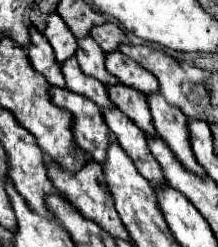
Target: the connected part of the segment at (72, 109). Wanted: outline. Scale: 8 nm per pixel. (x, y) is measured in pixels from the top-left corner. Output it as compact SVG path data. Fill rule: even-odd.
M51 87L49 95L57 107L67 109L71 113L73 117L71 131L73 131L75 143L83 151L91 153L91 157L97 163L103 163L107 155L107 145L109 145L109 127L103 121L101 109L95 103L91 103L91 99L83 95L75 95L73 91L67 91L67 89Z

